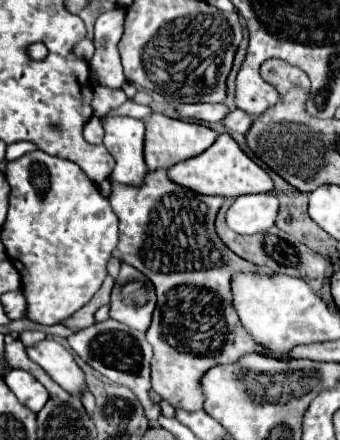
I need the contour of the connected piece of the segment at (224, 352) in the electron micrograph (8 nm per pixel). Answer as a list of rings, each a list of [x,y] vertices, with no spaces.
[[[156,169],[156,171],[148,171],[142,185],[122,185],[122,183],[116,183],[116,181],[110,181],[112,185],[112,195],[110,195],[110,205],[118,217],[118,233],[120,233],[120,239],[118,239],[118,245],[114,249],[114,257],[116,259],[122,259],[124,263],[130,263],[132,267],[136,267],[138,271],[142,271],[156,287],[156,297],[158,297],[158,303],[156,303],[156,309],[152,313],[152,323],[146,331],[146,339],[150,341],[152,349],[154,349],[154,357],[152,357],[152,389],[166,401],[170,401],[172,407],[180,407],[180,409],[186,409],[186,411],[198,411],[204,403],[204,393],[202,393],[202,375],[216,367],[216,365],[228,365],[228,363],[236,363],[238,359],[242,359],[244,355],[250,355],[250,353],[258,353],[258,355],[266,355],[270,353],[270,357],[278,357],[276,353],[272,351],[266,351],[262,349],[250,335],[248,331],[242,327],[236,311],[234,311],[234,305],[232,305],[232,291],[230,291],[230,281],[232,281],[232,275],[234,273],[258,273],[258,275],[274,275],[272,269],[268,267],[260,267],[260,265],[254,265],[242,257],[238,257],[236,253],[232,253],[224,243],[222,239],[216,235],[216,229],[214,229],[214,221],[216,221],[216,215],[222,207],[222,203],[226,201],[226,197],[214,197],[214,195],[200,195],[192,189],[186,189],[174,181],[168,179],[168,171],[166,169]]]

